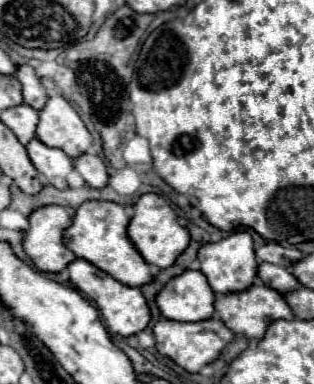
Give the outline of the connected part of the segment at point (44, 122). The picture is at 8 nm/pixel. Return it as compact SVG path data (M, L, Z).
M59 94L49 96L45 108L39 112L37 138L51 148L63 150L69 158L77 158L93 144L93 138L79 114Z

